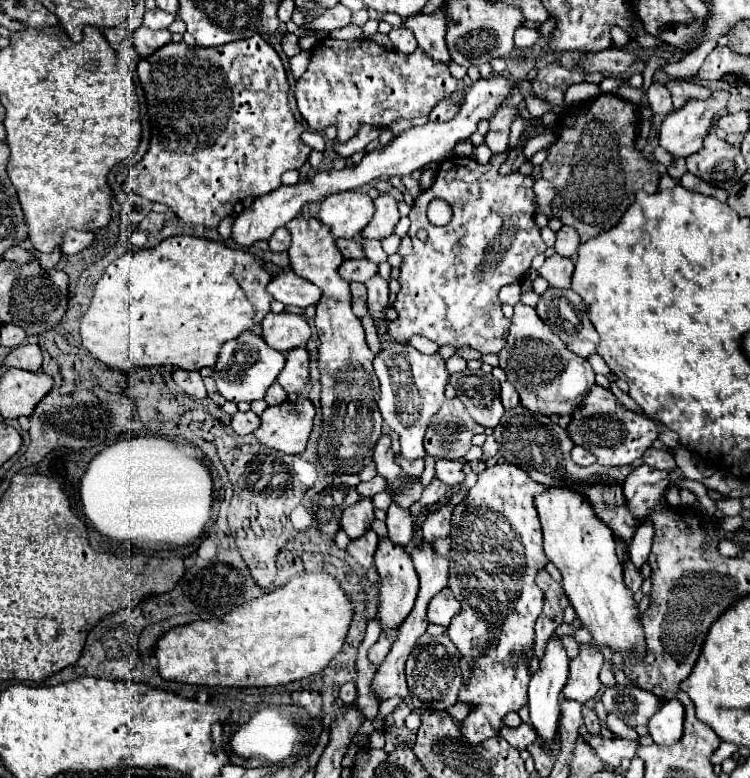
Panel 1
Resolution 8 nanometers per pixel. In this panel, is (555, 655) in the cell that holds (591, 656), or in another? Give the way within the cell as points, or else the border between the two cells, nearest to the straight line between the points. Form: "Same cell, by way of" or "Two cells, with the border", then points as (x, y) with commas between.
Two cells, with the border (562, 698), (563, 689), (565, 688), (567, 681), (569, 680), (570, 660)

